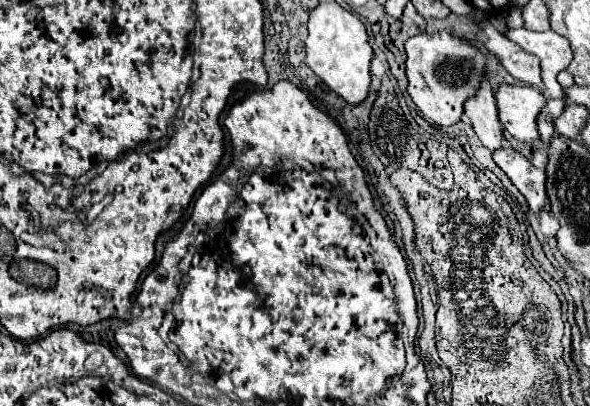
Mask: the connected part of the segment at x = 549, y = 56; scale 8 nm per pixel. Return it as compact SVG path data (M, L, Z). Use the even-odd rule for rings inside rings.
M512 30L504 32L506 38L516 42L522 50L536 54L542 62L542 80L544 80L544 94L550 98L562 98L564 90L556 82L558 72L566 70L572 60L572 50L560 34L546 30L546 32L530 32L530 30Z

